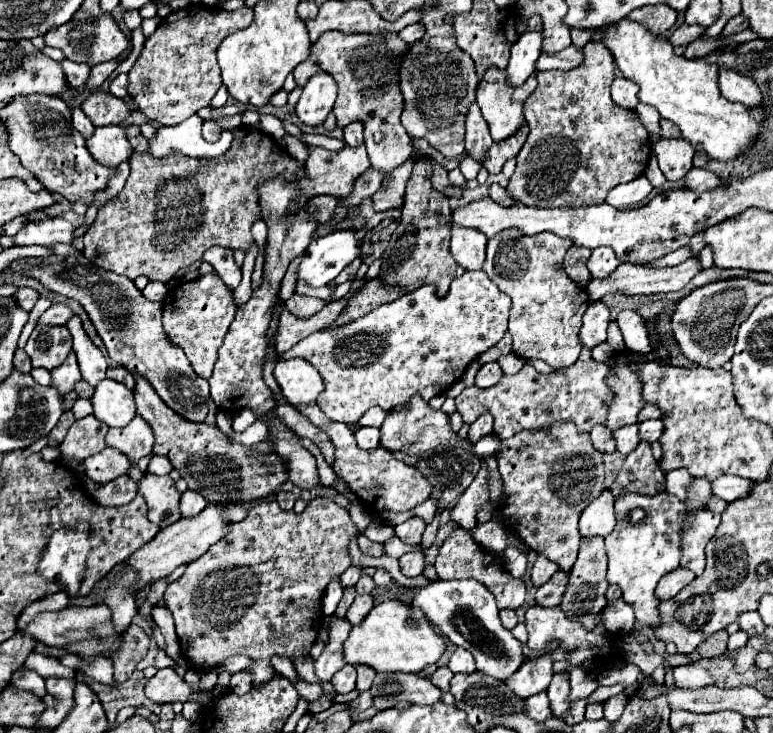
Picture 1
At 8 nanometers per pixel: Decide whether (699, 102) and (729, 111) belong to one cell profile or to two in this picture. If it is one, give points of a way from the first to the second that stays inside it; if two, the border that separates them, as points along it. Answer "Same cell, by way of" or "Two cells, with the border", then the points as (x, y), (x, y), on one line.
Same cell, by way of (714, 111)

